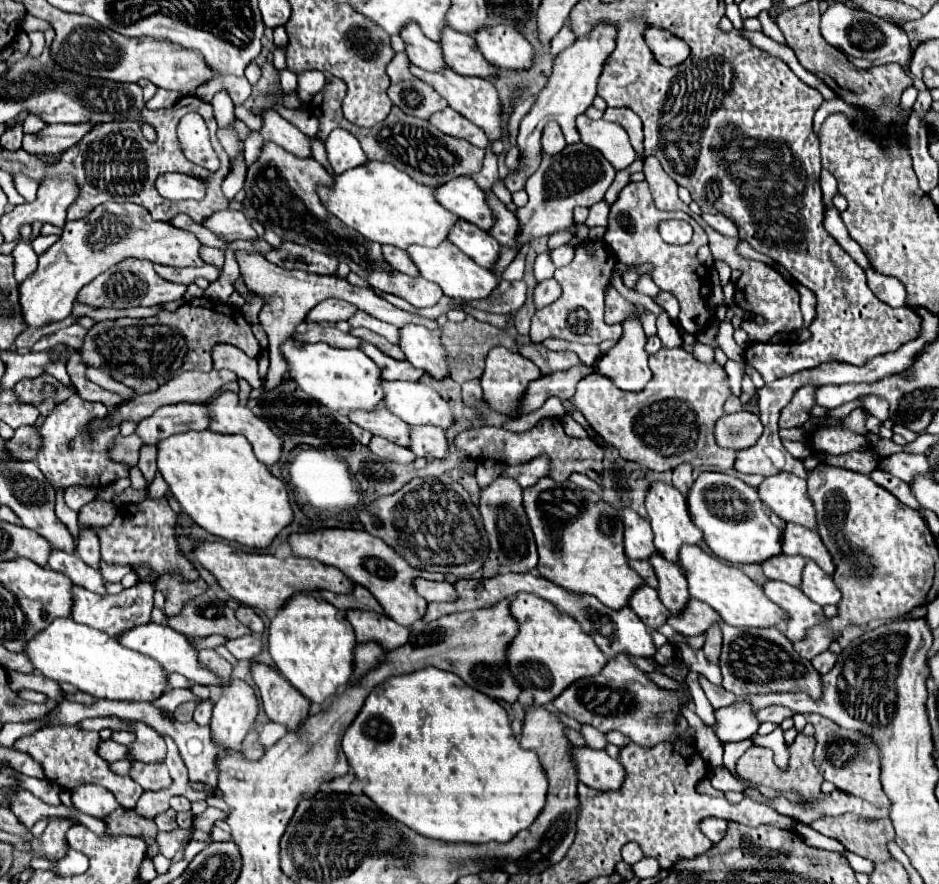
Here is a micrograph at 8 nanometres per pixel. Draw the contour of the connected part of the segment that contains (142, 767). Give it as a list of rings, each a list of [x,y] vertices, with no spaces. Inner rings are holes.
[[[134,761],[132,769],[130,769],[130,777],[136,783],[140,783],[142,789],[148,789],[148,791],[166,789],[172,785],[172,779],[168,775],[166,765],[148,765],[148,763]]]

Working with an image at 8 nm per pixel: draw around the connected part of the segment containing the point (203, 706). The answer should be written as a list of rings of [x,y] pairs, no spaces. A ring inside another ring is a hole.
[[[212,697],[210,699],[202,699],[202,701],[196,701],[196,709],[194,709],[194,721],[198,725],[206,725],[210,723],[210,715],[212,715]]]

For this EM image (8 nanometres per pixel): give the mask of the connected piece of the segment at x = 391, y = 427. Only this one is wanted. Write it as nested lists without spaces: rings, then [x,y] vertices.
[[[382,403],[370,411],[350,411],[348,417],[352,423],[370,431],[372,435],[380,435],[384,439],[390,439],[392,443],[408,447],[408,425],[400,417],[392,415]]]

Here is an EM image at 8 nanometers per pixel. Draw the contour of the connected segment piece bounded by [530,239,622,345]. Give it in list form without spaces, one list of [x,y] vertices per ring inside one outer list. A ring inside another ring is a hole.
[[[588,239],[574,247],[574,259],[566,267],[556,269],[554,279],[562,287],[562,295],[548,307],[536,311],[532,317],[530,339],[540,343],[548,337],[560,337],[576,343],[602,343],[606,339],[618,339],[622,335],[620,325],[608,325],[604,321],[604,293],[610,285],[616,269],[614,251],[602,239]]]

